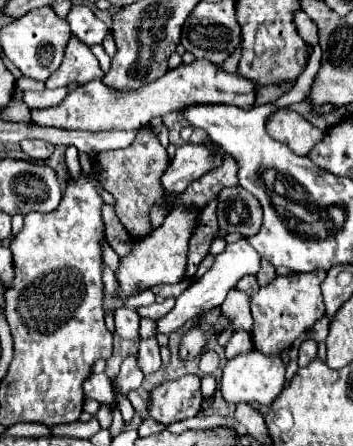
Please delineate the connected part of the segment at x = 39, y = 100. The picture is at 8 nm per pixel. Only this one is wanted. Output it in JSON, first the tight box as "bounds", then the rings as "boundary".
{"bounds":[23,88,67,108],"boundary":[[[67,88],[57,90],[43,90],[43,92],[23,92],[23,102],[27,108],[47,108],[59,104],[67,96]]]}

